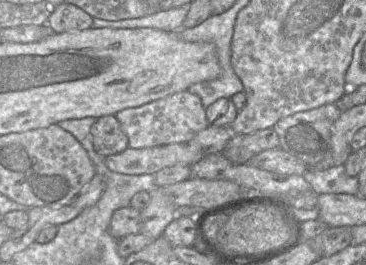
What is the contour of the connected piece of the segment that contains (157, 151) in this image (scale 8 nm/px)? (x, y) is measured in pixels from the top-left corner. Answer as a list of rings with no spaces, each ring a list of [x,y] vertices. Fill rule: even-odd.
[[[189,143],[131,148],[105,157],[104,168],[122,174],[155,174],[165,167],[174,165],[192,166],[205,155]]]

